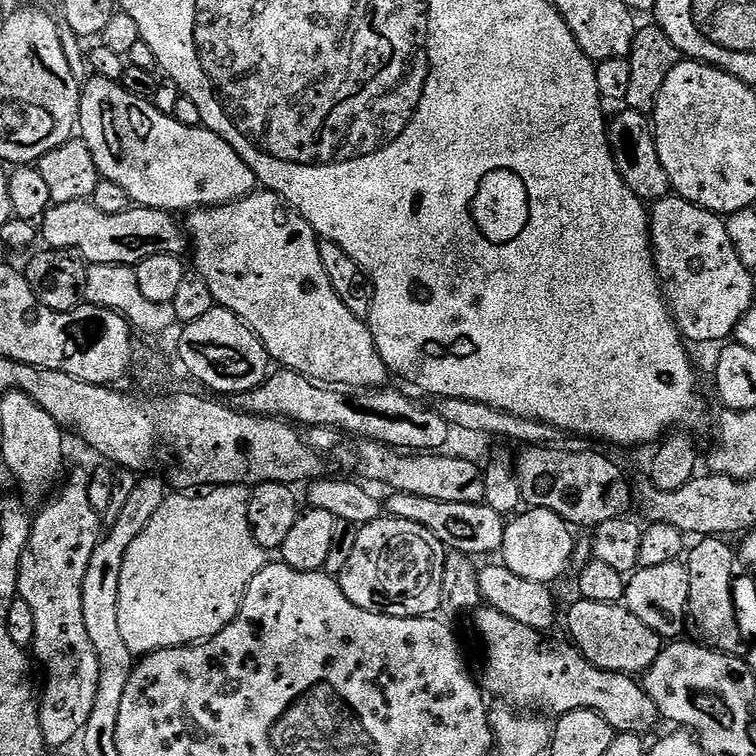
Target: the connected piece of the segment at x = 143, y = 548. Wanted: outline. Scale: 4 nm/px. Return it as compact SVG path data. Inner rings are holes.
M229 484L227 488L214 488L205 491L203 494L172 494L169 495L158 510L158 514L154 514L154 518L150 518L150 526L146 526L146 530L142 530L142 534L138 534L138 538L134 538L134 542L130 542L130 550L126 550L126 562L122 562L122 586L118 586L118 627L122 629L122 638L126 641L126 646L130 646L130 650L137 657L143 658L149 652L157 652L163 648L182 648L189 644L199 644L205 640L209 640L211 636L216 636L220 631L236 618L240 612L240 603L244 601L246 590L250 586L250 582L254 582L254 578L262 571L265 564L269 563L269 553L262 547L258 546L258 542L254 538L254 534L250 530L250 518L248 517L248 494L249 489L243 484Z

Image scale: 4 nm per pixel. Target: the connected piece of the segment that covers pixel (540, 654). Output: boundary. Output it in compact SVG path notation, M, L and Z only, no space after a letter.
M480 606L476 609L474 613L474 619L476 619L476 628L480 631L480 640L484 643L484 652L488 655L488 668L492 671L492 676L497 680L498 683L504 684L504 688L508 692L513 692L516 696L521 696L522 699L528 700L532 695L536 695L536 704L541 713L549 714L548 712L553 712L553 717L559 718L565 716L567 712L573 712L579 708L589 708L594 710L598 714L602 714L602 718L606 718L606 722L610 722L610 726L616 729L617 732L634 732L637 734L648 734L648 731L655 726L656 720L658 721L658 713L656 711L656 704L651 698L646 694L643 683L637 682L636 684L631 675L625 674L623 672L607 672L602 670L598 666L594 666L590 661L587 660L585 656L580 653L577 648L575 648L571 643L565 642L565 644L551 644L550 641L544 640L545 638L541 633L535 632L530 626L522 626L520 622L514 622L514 618L506 618L504 614L498 610L487 606Z

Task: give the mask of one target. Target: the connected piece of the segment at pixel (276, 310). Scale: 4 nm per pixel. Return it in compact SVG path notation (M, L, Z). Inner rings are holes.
M257 190L250 195L244 196L241 200L234 200L230 204L218 204L214 208L197 208L186 216L186 231L190 241L190 257L194 263L195 271L199 272L202 278L206 278L206 286L210 286L210 294L214 294L217 305L221 308L228 308L240 320L251 328L252 333L264 344L273 361L276 360L281 369L290 372L300 372L309 380L315 380L322 384L330 384L341 388L378 388L389 383L390 373L388 367L382 362L378 350L374 346L374 338L367 323L359 320L346 306L342 306L342 298L334 294L334 286L330 286L330 278L326 278L326 270L322 266L320 257L320 240L316 231L301 218L293 208L289 208L281 197L275 192Z

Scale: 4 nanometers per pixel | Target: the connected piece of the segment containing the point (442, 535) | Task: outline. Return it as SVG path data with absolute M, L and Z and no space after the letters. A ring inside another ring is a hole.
M392 492L386 500L386 512L389 517L405 520L406 522L418 522L418 526L426 526L438 542L444 544L445 549L461 556L479 558L488 556L491 552L499 553L504 546L506 538L506 516L505 513L494 510L489 504L471 504L470 502L438 502L434 498L422 498L418 494L406 494L405 492Z

